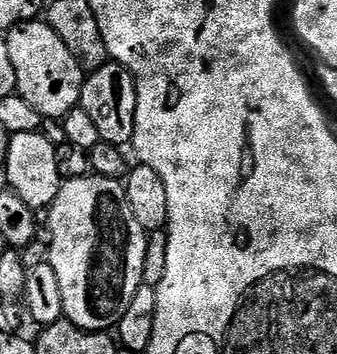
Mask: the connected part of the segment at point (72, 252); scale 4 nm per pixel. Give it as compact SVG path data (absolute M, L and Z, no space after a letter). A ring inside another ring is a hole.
M87 174L77 179L65 178L58 197L47 208L52 244L46 259L54 273L58 273L64 318L83 331L108 333L122 321L122 313L126 313L134 293L144 282L142 269L148 235L134 221L134 213L130 213L123 182L119 178Z

